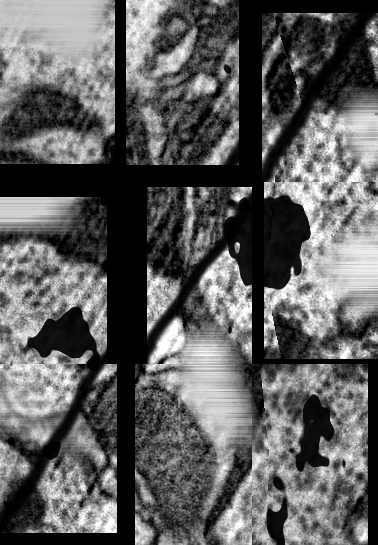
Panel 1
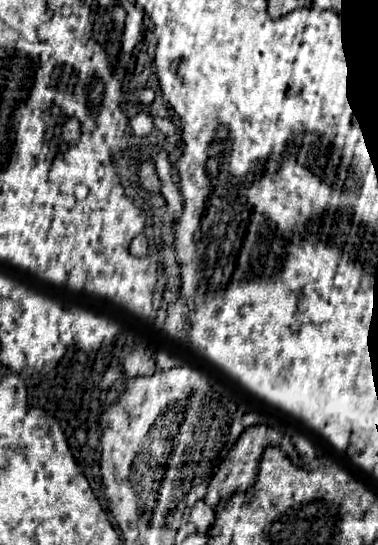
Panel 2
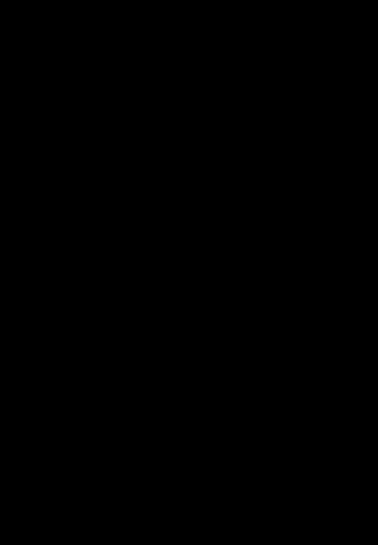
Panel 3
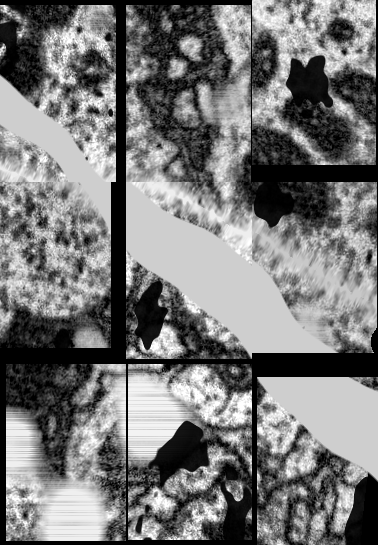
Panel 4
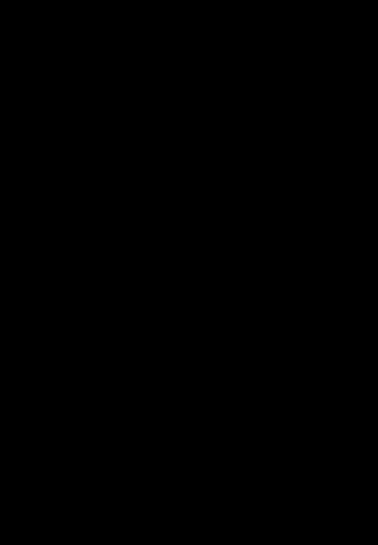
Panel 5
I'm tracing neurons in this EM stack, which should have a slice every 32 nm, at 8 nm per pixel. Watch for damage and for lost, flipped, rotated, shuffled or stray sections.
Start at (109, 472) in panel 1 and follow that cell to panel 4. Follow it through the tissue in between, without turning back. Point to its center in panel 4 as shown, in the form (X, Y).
(161, 505)

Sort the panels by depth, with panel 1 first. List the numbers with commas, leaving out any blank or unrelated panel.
1, 2, 4

